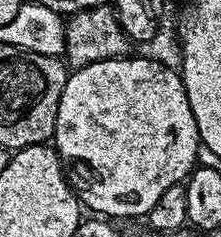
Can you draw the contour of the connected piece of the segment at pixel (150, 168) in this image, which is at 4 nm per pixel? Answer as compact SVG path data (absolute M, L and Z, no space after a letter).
M108 59L78 67L63 85L52 146L64 164L69 186L90 212L110 220L148 216L155 201L176 183L184 184L198 166L195 113L187 101L180 74L153 59Z

